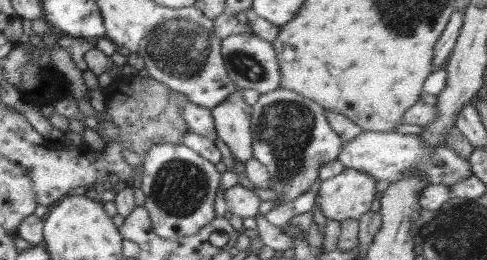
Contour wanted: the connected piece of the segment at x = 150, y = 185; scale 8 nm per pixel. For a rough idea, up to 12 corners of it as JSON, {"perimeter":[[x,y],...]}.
{"perimeter":[[182,144],[142,156],[152,230],[196,235],[217,216],[221,173]]}

